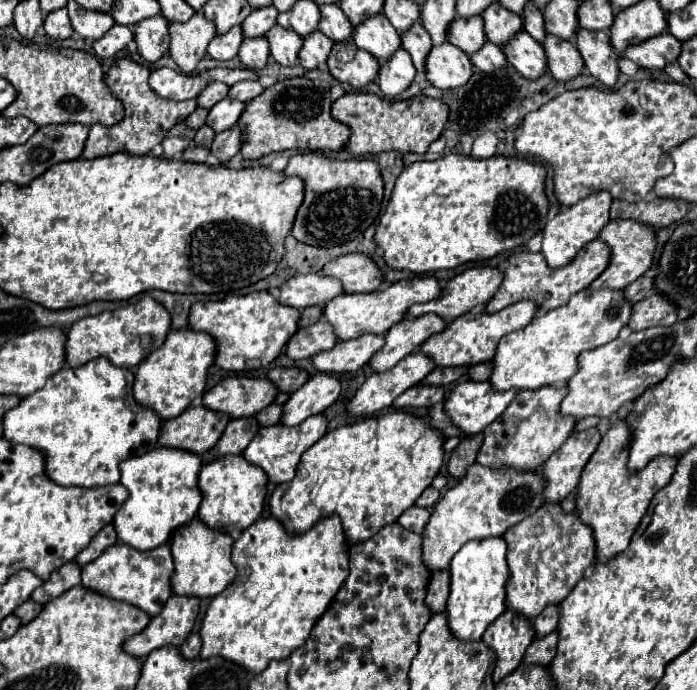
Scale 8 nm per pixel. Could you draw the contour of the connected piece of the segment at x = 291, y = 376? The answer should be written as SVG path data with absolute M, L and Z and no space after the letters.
M276 367L268 373L268 377L280 389L280 393L294 393L308 381L308 371L300 367Z

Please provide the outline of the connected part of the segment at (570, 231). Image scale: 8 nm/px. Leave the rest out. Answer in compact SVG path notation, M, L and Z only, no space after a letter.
M606 191L594 193L582 201L578 201L576 205L564 209L562 213L558 213L554 219L550 219L544 227L544 241L542 241L542 255L546 259L546 263L550 267L564 267L568 265L576 253L590 241L594 241L602 227L610 221L610 205L612 205L612 195Z

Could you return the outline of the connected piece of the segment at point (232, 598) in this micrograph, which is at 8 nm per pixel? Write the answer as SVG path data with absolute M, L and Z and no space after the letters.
M338 515L320 519L306 533L290 533L282 527L276 517L258 519L234 543L232 561L238 569L236 579L212 599L208 605L200 635L202 651L200 657L208 659L220 655L230 659L250 673L262 673L272 659L288 659L294 649L298 649L310 635L314 623L328 609L332 597L338 593L348 575L348 543L342 531L342 521Z

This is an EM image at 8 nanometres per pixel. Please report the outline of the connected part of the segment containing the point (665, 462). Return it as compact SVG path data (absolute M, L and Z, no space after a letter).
M626 417L618 419L602 437L598 449L590 457L588 465L584 467L578 485L576 511L580 519L594 529L596 561L602 563L628 547L630 537L636 531L640 519L646 515L646 509L654 493L670 481L678 463L678 457L656 457L644 469L630 471L626 467L630 441L632 441L632 431L628 427L628 419Z

